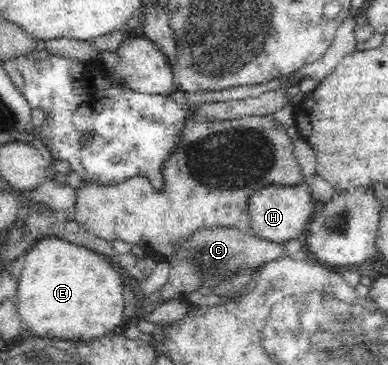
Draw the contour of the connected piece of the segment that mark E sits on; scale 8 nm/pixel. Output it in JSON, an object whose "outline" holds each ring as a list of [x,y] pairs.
{"outline":[[[57,237],[39,239],[25,251],[24,257],[16,308],[24,329],[36,337],[87,342],[114,334],[117,328],[128,324],[123,317],[123,280],[112,261]]]}

